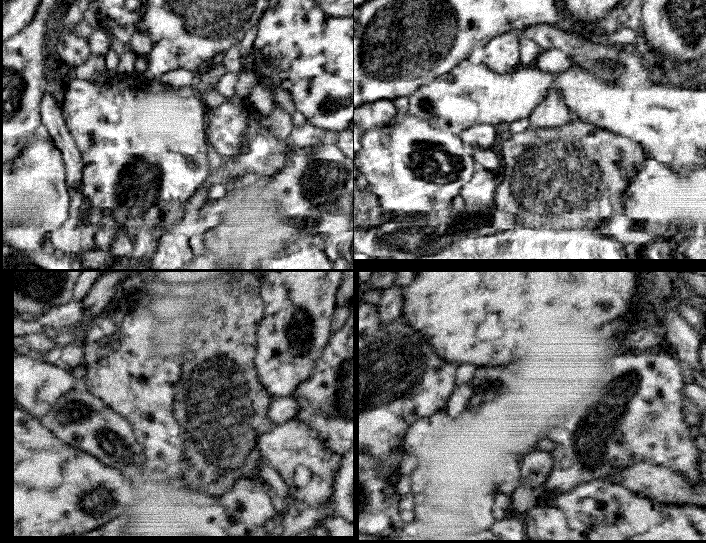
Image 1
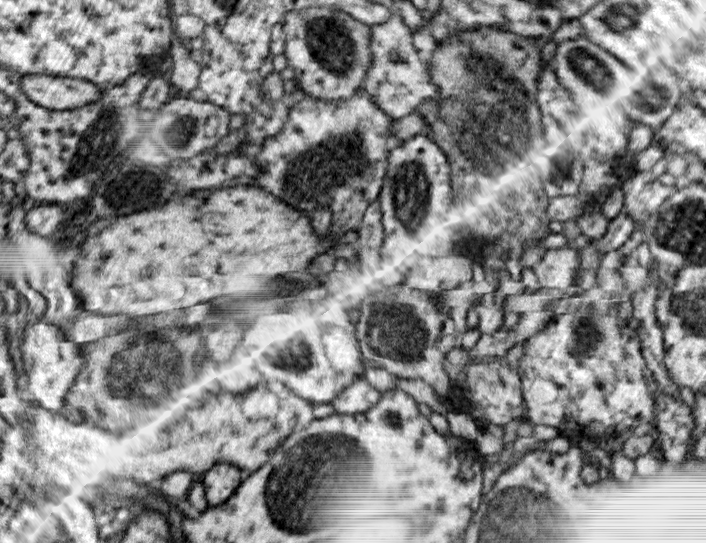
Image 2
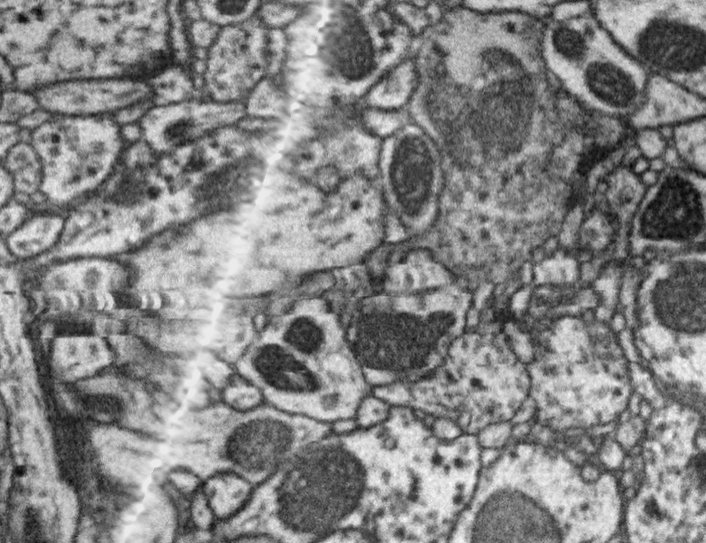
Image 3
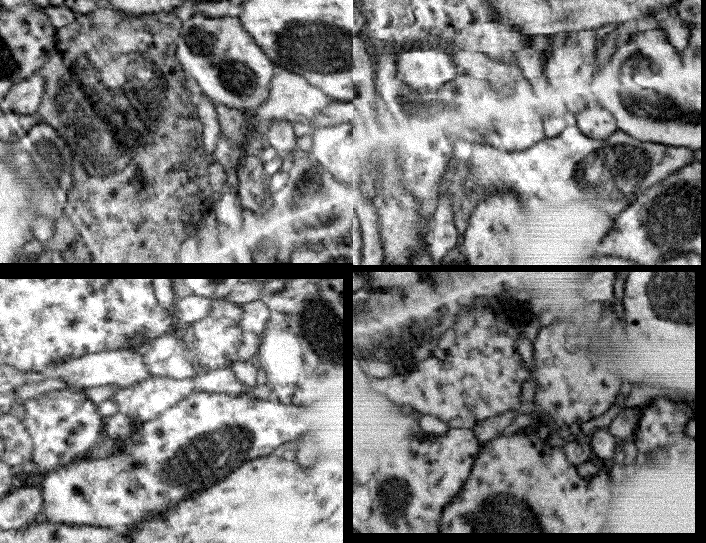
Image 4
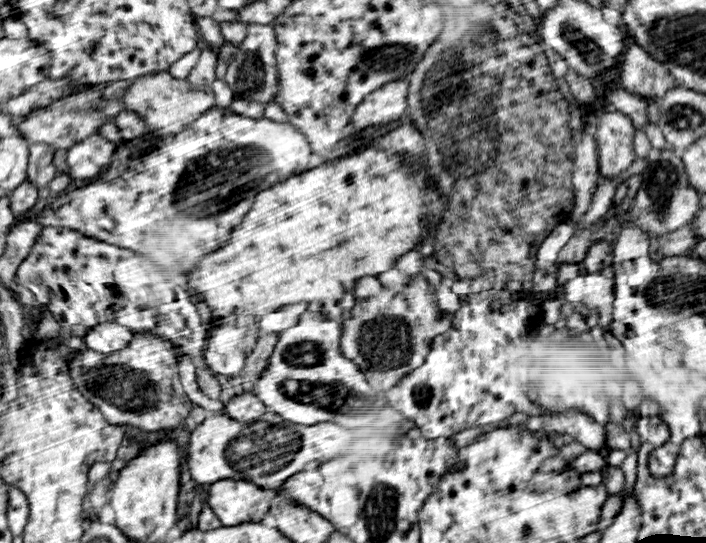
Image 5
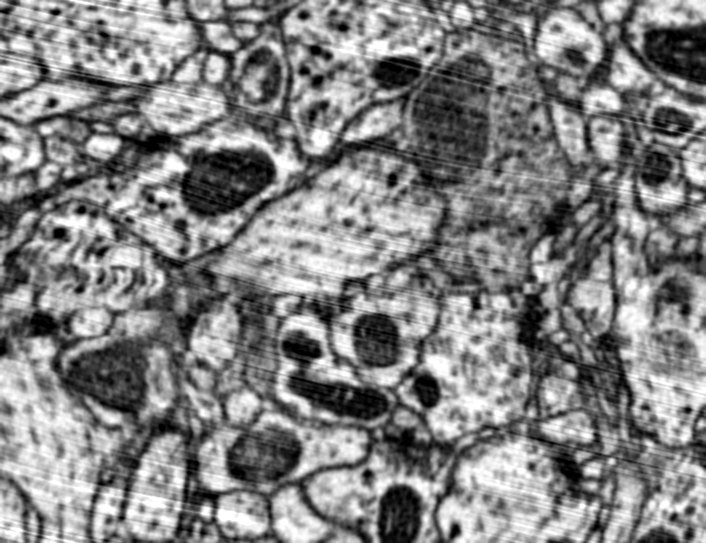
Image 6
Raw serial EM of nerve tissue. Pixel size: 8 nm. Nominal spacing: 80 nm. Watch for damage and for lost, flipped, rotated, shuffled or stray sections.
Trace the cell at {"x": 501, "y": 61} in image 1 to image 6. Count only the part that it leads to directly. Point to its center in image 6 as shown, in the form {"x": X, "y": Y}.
{"x": 239, "y": 516}

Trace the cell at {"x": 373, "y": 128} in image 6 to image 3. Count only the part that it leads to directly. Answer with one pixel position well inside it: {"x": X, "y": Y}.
{"x": 393, "y": 92}

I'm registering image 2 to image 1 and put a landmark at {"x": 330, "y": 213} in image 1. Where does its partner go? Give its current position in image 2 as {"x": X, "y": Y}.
{"x": 388, "y": 304}

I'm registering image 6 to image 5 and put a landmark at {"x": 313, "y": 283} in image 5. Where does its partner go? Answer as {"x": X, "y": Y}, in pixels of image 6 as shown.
{"x": 307, "y": 280}

